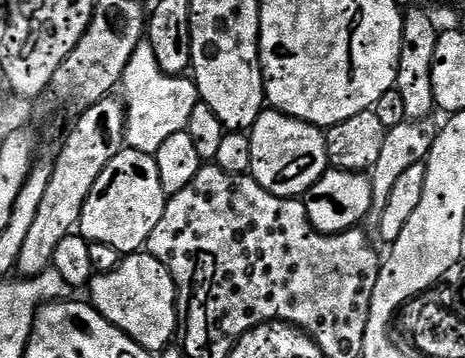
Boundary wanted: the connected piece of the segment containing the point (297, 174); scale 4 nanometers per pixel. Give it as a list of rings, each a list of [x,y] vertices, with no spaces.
[[[264,110],[249,129],[252,166],[249,175],[255,182],[277,196],[305,197],[306,191],[328,170],[326,134],[323,129],[283,112]]]

